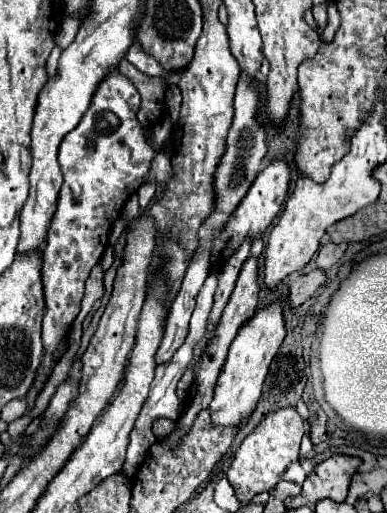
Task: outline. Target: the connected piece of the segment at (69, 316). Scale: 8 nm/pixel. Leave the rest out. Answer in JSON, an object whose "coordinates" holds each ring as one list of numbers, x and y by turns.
{"coordinates":[[118,69,110,71,100,83,102,85,98,85,92,95,88,113,60,145,58,163,62,167,64,183,58,197,58,209,48,229,40,271,46,301,42,319,42,341,46,355,36,373,36,381,26,395,28,409,34,405,34,399,42,391,46,377,52,373,52,353,80,311,84,281,90,275,90,269,102,259,112,223,120,219,126,201,138,191,142,179,148,173,152,157,164,148,173,129,167,117,167,121,158,123,157,128,153,129,152,137,146,139,144,129,136,119,140,109,140,95,134,85]]}

